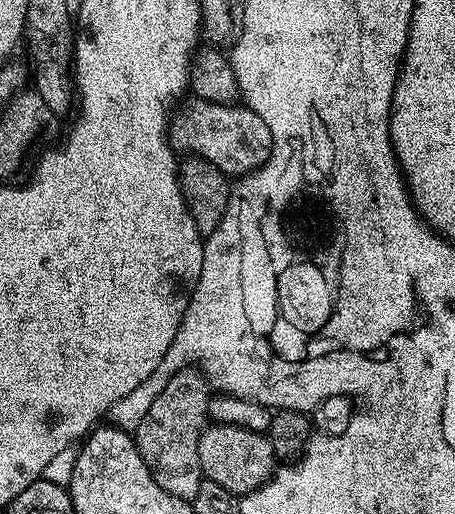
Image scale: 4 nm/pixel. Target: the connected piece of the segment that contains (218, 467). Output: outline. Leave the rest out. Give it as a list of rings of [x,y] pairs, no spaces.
[[[210,424],[200,436],[200,468],[203,479],[215,481],[235,496],[243,496],[270,480],[276,469],[276,455],[266,434],[257,434],[248,428]]]

